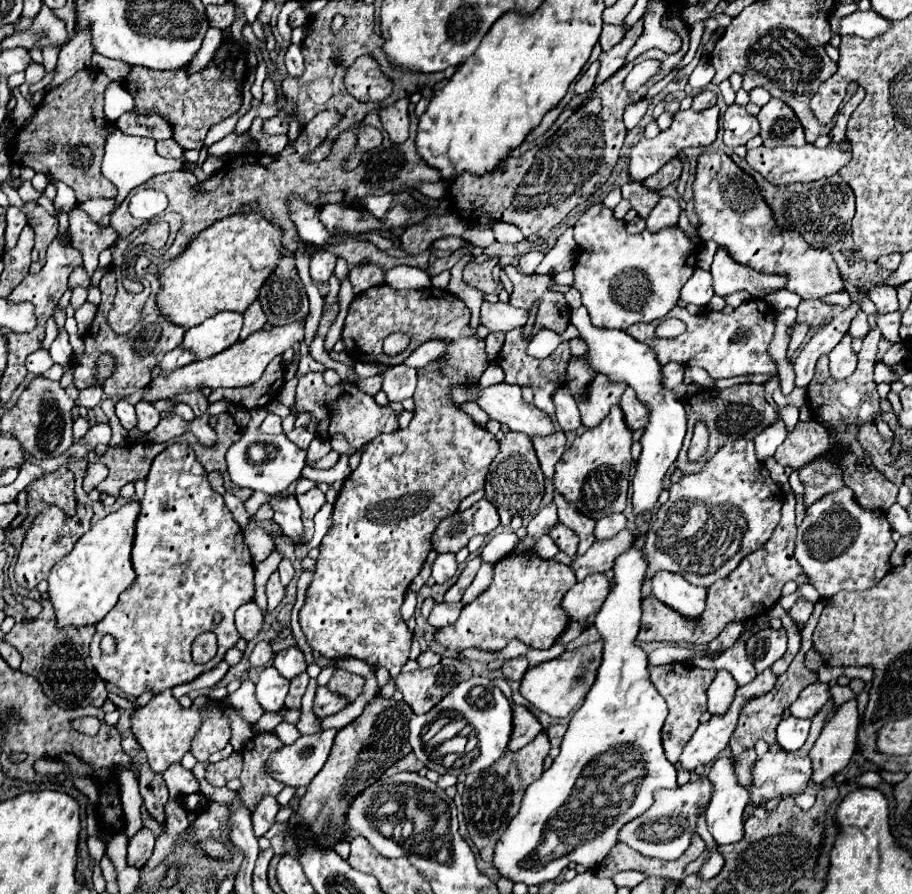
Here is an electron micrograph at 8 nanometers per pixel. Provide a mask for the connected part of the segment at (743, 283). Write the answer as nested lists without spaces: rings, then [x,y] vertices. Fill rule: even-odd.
[[[718,249],[712,261],[712,287],[716,295],[728,295],[734,291],[748,291],[754,297],[764,297],[770,291],[784,289],[786,277],[782,275],[764,275],[750,267],[744,267],[730,259],[726,249]]]

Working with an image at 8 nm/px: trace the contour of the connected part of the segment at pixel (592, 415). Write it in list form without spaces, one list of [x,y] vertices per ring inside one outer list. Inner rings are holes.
[[[596,375],[586,393],[578,399],[578,409],[582,413],[584,427],[596,427],[610,411],[614,403],[620,401],[626,385],[622,381],[608,381],[604,375]]]

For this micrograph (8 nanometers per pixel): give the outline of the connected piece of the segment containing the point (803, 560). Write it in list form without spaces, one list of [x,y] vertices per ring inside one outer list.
[[[842,487],[840,491],[826,493],[822,499],[818,499],[816,503],[812,503],[812,507],[806,509],[806,517],[798,527],[794,555],[802,565],[804,573],[808,575],[808,583],[816,587],[822,599],[828,599],[838,591],[866,591],[880,583],[880,579],[884,579],[884,575],[892,569],[888,559],[894,547],[896,543],[892,539],[892,527],[886,521],[886,513],[860,507],[856,499],[852,499],[852,491],[848,491],[848,487]]]

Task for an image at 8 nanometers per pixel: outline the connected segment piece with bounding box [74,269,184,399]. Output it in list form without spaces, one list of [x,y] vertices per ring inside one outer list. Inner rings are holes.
[[[106,269],[106,275],[102,277],[102,303],[98,305],[98,313],[88,329],[88,333],[84,335],[84,343],[86,343],[86,351],[84,357],[80,361],[76,361],[76,371],[74,371],[74,385],[76,389],[88,389],[90,385],[96,383],[96,361],[100,355],[108,353],[114,357],[116,367],[112,371],[112,375],[104,381],[102,391],[104,397],[112,397],[112,399],[120,399],[120,397],[128,397],[132,395],[136,389],[146,387],[150,383],[150,369],[156,367],[160,363],[160,359],[172,351],[174,347],[178,347],[184,329],[176,327],[176,323],[168,321],[162,311],[156,307],[156,297],[146,301],[146,307],[142,311],[142,319],[134,325],[134,329],[126,335],[118,335],[110,329],[108,325],[108,311],[112,309],[112,301],[116,295],[116,285],[112,285],[112,269]]]

